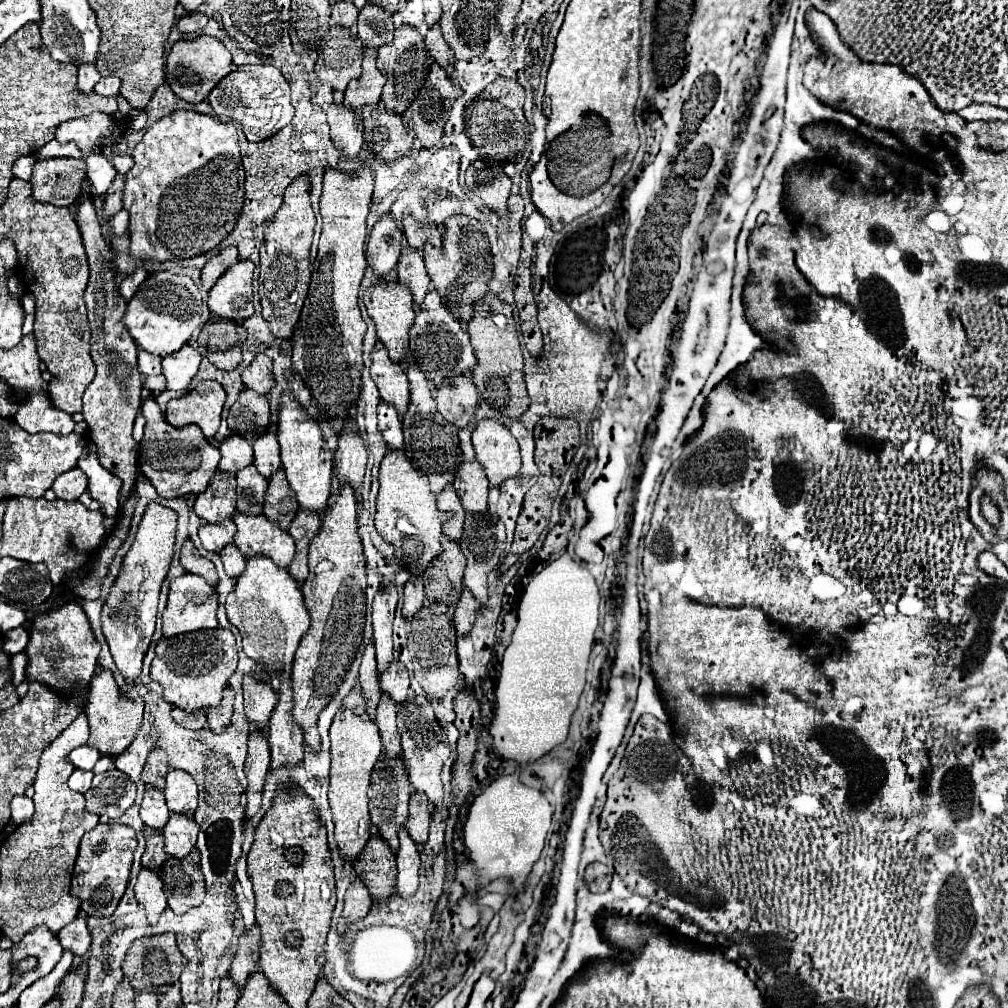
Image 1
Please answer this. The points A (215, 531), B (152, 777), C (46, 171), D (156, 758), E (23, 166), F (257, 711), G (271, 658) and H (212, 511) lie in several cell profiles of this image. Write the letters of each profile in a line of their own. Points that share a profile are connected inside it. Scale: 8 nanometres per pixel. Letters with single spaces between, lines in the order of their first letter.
A
B D
C
E
F
G
H

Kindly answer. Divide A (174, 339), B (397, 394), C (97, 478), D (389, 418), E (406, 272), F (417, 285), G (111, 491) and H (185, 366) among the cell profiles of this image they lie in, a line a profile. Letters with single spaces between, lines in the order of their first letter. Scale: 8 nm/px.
A
B
C G
D
E F
H

